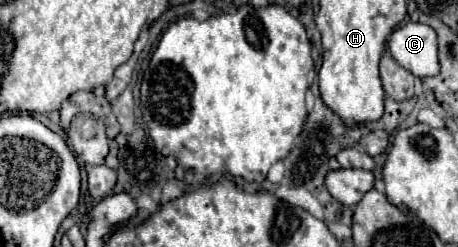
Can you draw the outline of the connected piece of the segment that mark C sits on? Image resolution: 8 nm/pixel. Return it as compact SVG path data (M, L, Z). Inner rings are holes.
M417 22L401 24L391 32L387 46L391 56L415 76L427 78L439 74L437 36L431 26Z

